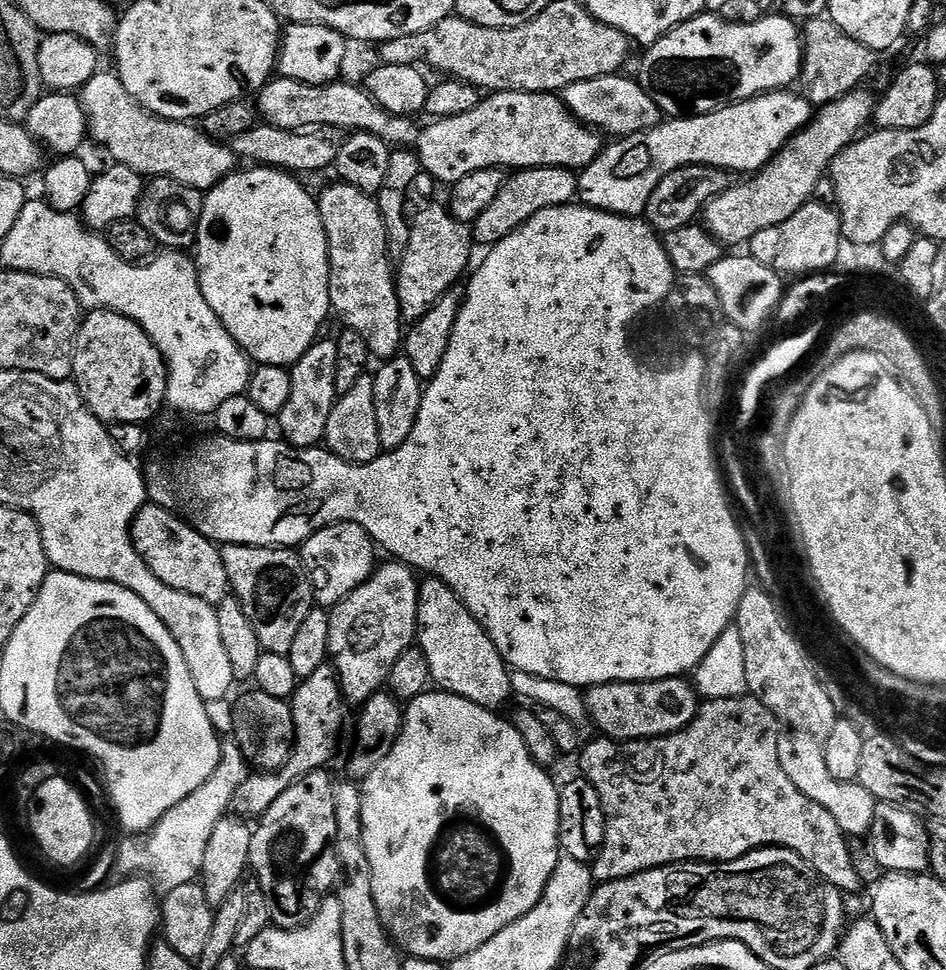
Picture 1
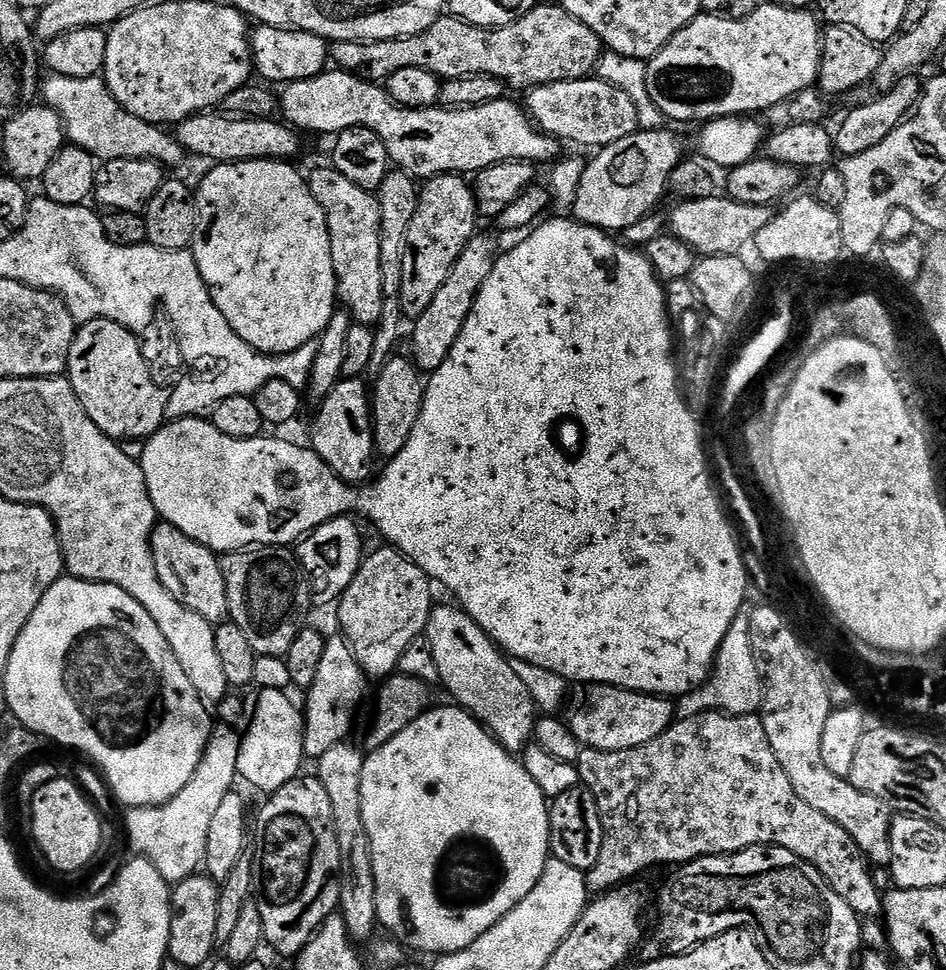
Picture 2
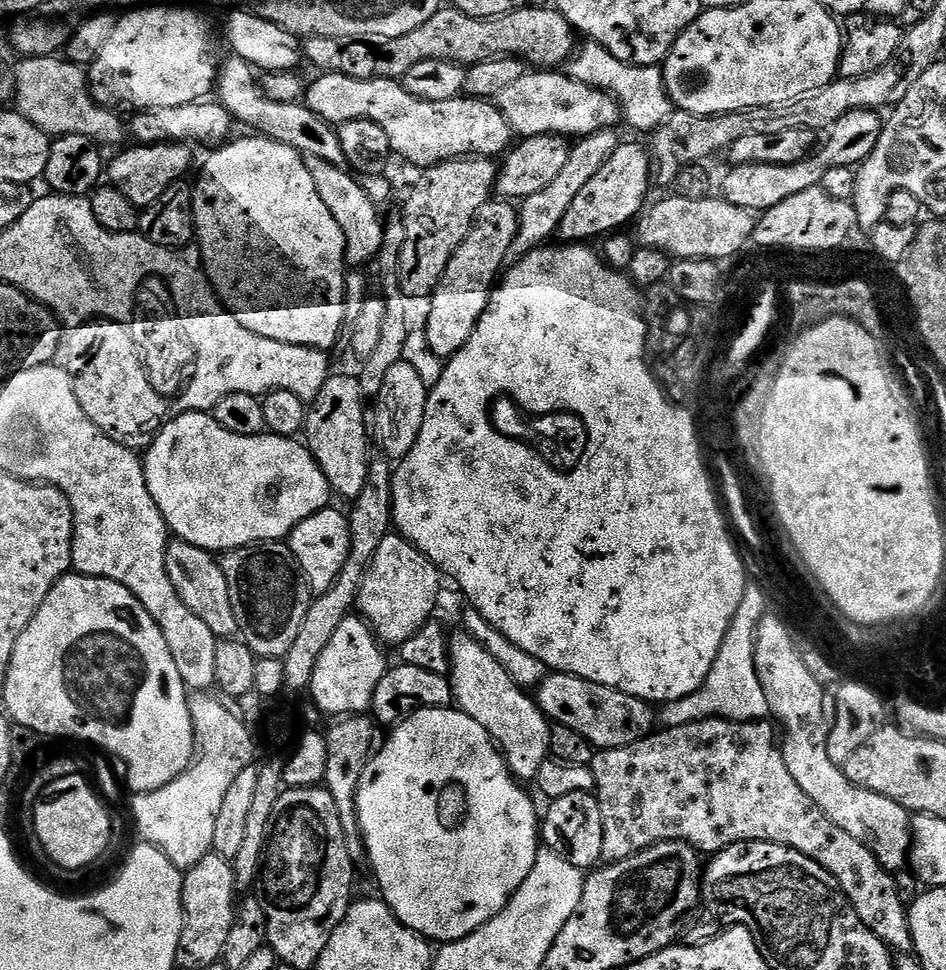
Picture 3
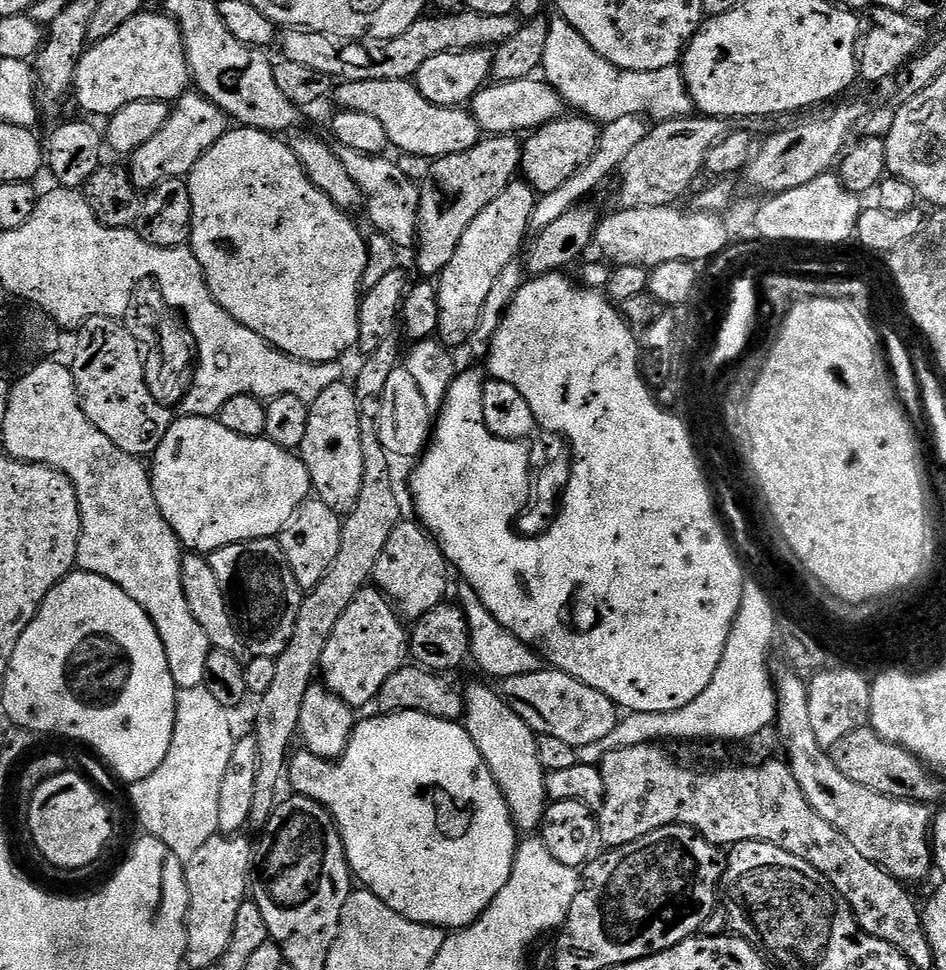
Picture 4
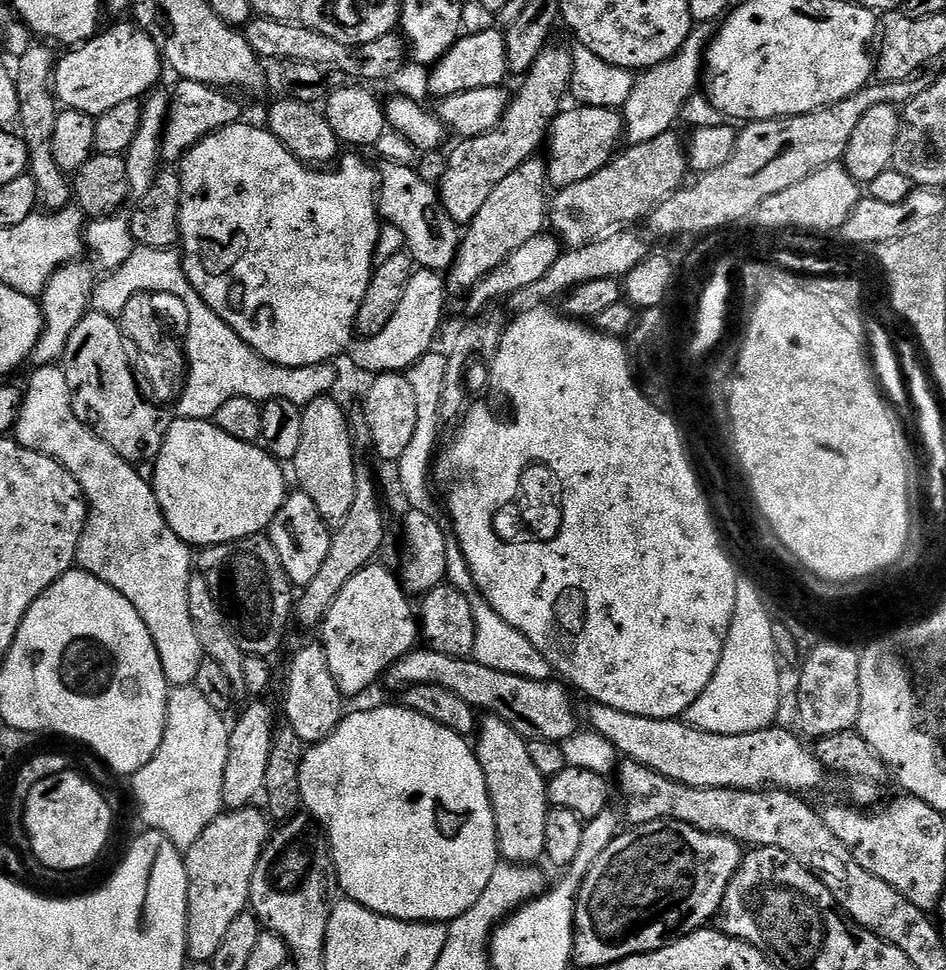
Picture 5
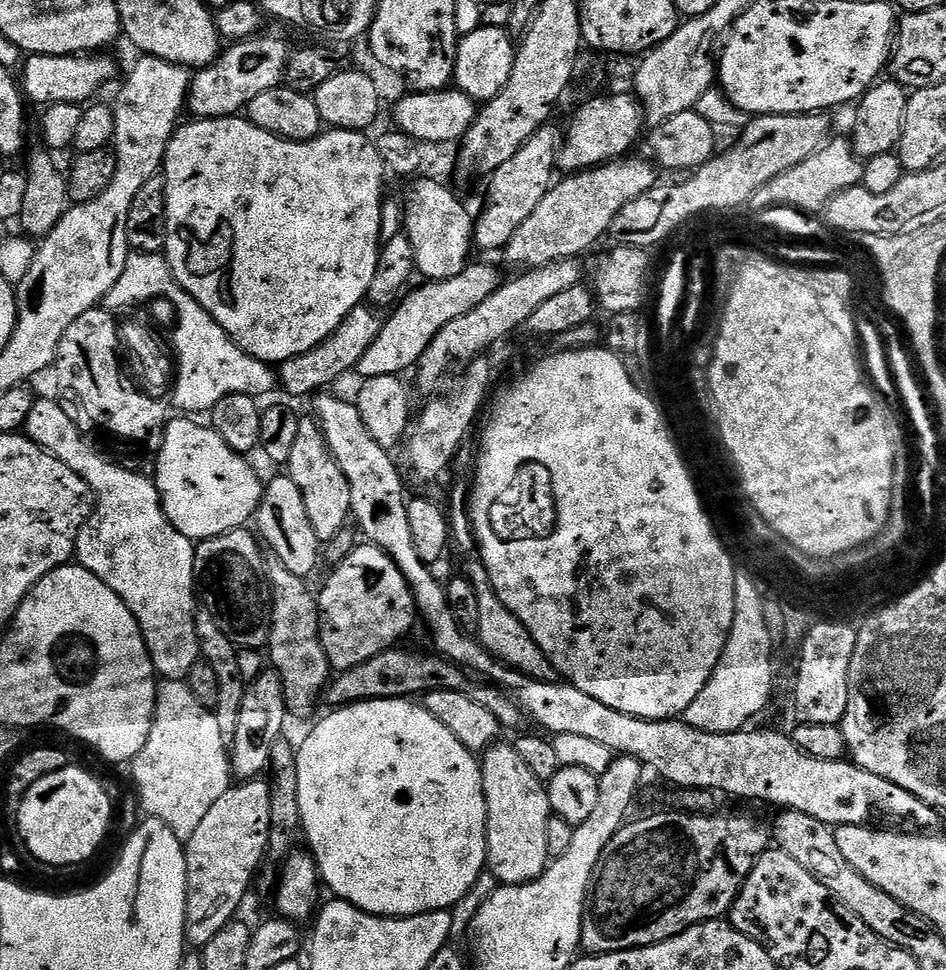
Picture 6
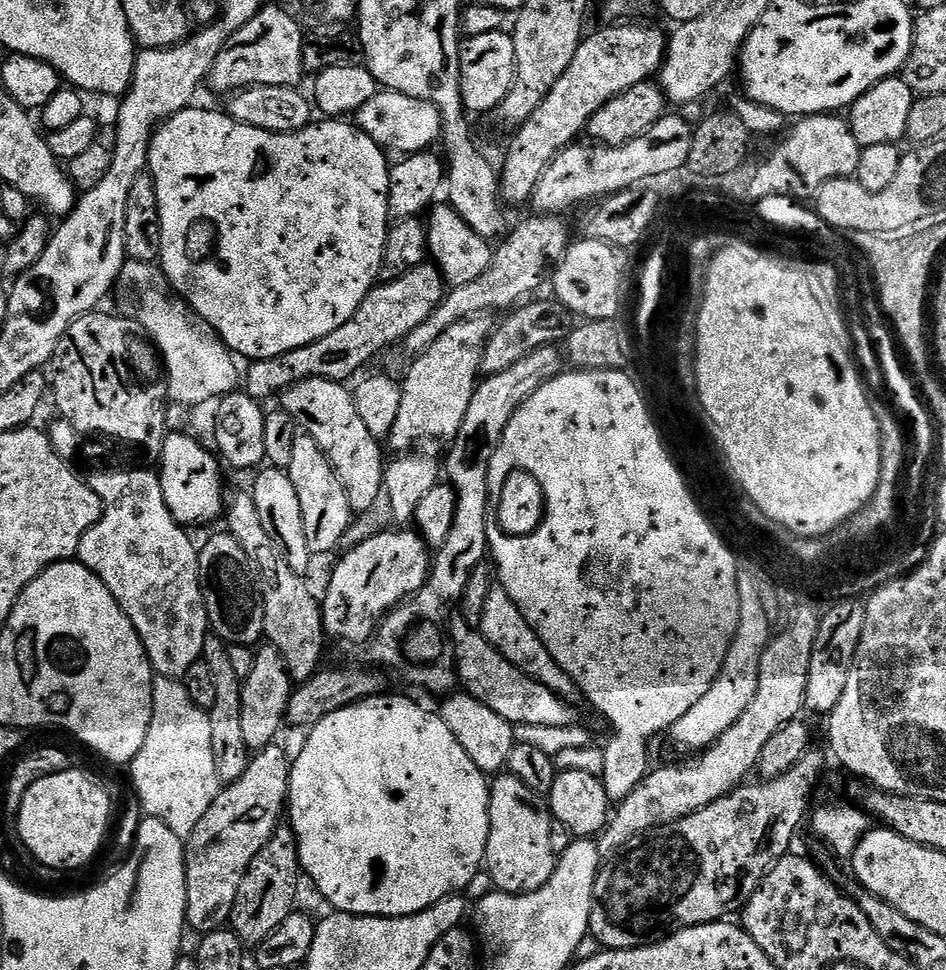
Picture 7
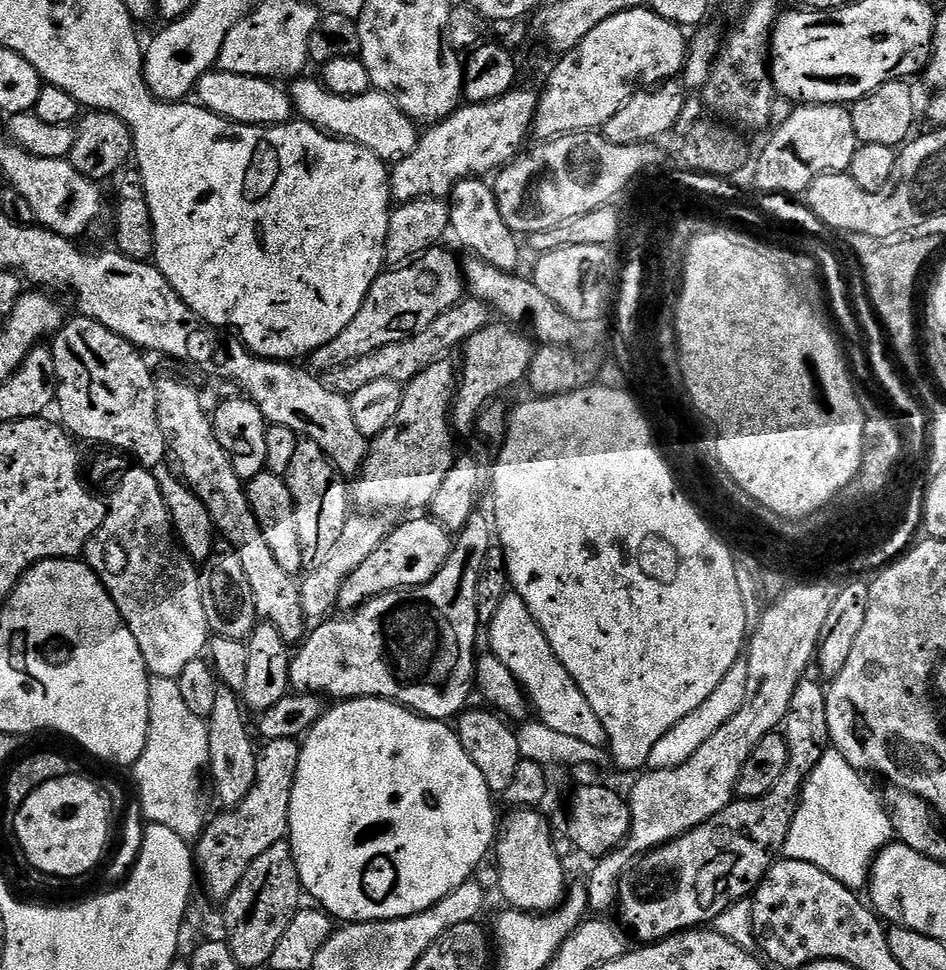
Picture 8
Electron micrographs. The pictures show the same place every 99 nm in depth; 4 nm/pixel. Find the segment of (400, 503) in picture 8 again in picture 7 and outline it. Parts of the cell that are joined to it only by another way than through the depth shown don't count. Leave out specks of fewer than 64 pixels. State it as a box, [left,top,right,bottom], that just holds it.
[387,315,494,454]

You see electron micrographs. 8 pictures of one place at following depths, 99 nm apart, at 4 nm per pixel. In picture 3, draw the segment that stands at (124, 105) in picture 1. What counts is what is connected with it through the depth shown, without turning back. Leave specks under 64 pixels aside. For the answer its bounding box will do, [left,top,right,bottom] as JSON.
[14,55,126,146]

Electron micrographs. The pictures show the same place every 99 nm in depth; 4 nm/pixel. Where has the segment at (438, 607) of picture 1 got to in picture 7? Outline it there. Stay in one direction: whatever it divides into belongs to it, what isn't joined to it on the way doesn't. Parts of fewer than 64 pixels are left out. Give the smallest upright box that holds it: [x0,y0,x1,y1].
[486,774,558,892]

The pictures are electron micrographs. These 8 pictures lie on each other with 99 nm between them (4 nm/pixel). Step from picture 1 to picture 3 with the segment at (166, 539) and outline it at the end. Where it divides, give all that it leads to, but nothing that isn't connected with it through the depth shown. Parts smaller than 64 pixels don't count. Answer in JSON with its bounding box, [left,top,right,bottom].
[166,538,239,638]

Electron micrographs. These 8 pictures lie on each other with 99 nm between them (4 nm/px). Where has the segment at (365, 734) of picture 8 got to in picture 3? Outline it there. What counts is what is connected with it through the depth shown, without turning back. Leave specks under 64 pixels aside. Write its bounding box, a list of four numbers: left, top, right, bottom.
[356,706,542,945]

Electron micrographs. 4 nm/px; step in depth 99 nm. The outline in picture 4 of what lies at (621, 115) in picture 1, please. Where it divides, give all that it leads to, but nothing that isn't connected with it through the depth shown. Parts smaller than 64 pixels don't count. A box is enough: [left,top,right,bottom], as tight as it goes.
[470,77,564,135]

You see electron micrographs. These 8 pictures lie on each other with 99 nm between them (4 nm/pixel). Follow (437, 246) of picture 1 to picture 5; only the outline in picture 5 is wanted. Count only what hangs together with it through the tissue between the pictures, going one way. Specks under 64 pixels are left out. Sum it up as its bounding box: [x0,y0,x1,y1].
[438,46,572,226]

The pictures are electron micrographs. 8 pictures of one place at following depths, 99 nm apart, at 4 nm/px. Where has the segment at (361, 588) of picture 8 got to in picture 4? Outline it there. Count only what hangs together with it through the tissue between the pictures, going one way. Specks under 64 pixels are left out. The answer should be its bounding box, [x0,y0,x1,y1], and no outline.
[319,586,408,709]

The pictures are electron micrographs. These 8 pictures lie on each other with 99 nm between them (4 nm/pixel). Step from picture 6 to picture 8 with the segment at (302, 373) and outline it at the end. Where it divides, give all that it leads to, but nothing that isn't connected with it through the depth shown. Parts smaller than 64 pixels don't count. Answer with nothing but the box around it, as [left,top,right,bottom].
[311,246,466,374]

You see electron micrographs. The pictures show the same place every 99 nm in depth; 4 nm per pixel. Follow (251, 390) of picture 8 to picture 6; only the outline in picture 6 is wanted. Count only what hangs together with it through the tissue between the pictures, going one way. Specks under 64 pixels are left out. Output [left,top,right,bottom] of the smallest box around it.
[315,394,449,623]

